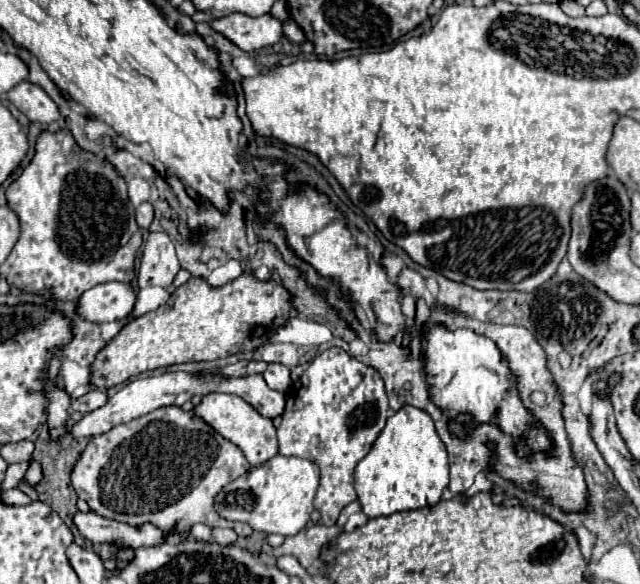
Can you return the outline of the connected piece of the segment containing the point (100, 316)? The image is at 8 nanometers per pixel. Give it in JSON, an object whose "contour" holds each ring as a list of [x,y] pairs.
{"contour":[[[101,283],[79,297],[77,311],[87,321],[95,323],[127,319],[135,299],[135,289],[129,283]]]}

